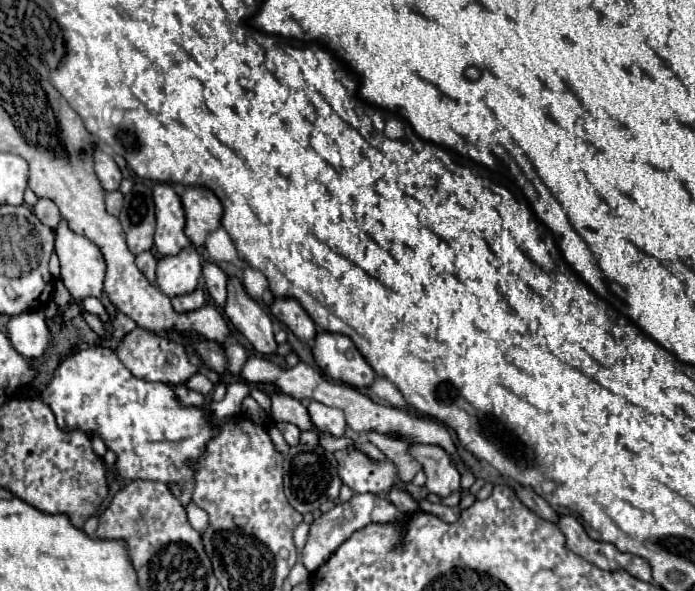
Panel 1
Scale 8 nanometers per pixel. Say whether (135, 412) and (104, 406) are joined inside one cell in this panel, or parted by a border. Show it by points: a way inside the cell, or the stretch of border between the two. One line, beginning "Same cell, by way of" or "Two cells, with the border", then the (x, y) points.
Same cell, by way of (125, 414), (107, 424), (104, 411)

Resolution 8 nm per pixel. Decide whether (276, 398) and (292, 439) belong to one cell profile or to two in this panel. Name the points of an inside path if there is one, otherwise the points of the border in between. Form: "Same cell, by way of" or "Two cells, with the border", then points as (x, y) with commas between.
Two cells, with the border (275, 423), (279, 421), (293, 423), (293, 425), (297, 425), (297, 427), (301, 431)

